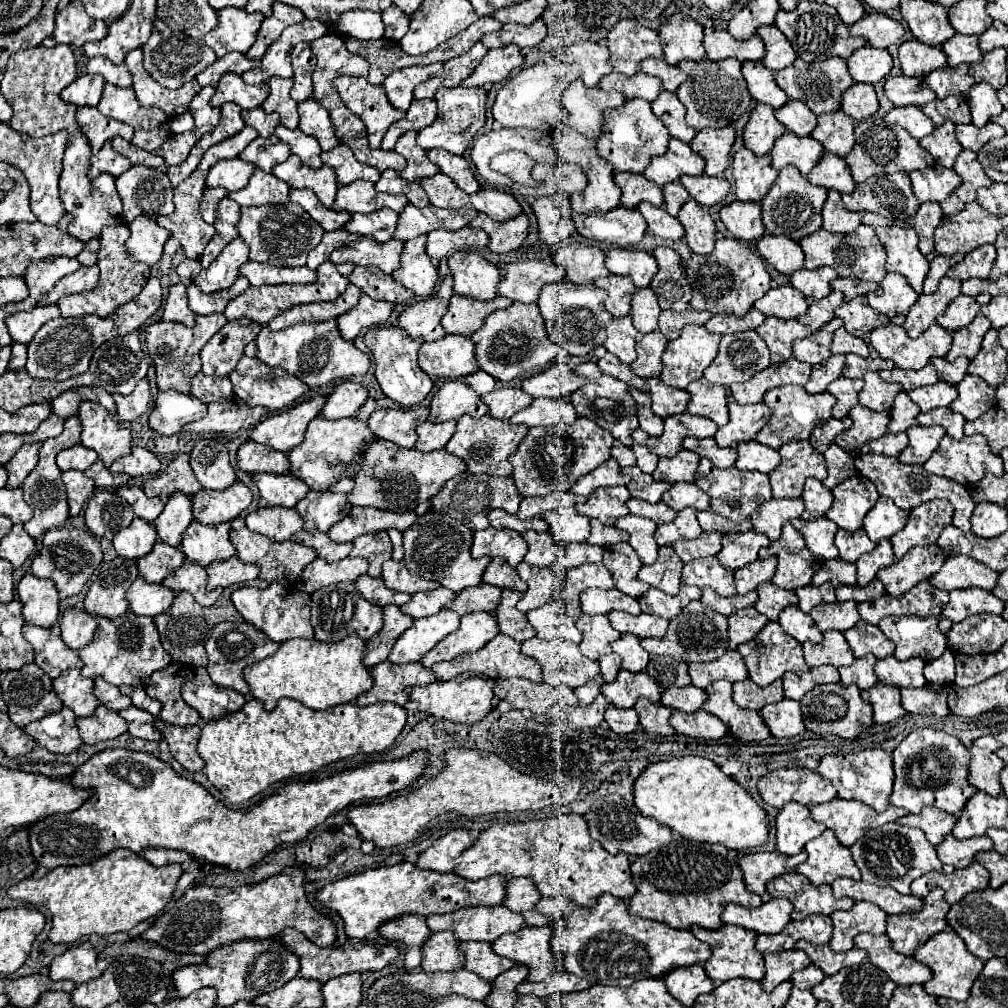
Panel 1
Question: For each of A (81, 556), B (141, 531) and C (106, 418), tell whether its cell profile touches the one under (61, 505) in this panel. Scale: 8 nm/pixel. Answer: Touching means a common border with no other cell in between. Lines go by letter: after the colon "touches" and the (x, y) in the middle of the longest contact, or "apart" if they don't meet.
A: touches (53, 528)
B: apart
C: touches (81, 427)

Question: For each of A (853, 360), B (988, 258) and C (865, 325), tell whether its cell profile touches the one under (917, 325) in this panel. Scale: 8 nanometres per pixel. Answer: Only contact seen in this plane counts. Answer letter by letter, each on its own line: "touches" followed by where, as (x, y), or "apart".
A: apart
B: touches (954, 277)
C: apart

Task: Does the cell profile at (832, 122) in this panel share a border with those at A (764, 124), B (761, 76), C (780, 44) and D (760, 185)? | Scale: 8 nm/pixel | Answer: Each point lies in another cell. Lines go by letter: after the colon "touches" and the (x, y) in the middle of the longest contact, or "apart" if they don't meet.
A: apart
B: apart
C: apart
D: apart

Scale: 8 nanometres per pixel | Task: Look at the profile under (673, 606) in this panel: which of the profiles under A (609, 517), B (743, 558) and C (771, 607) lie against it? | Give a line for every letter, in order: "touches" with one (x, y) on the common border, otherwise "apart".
A: apart
B: apart
C: apart

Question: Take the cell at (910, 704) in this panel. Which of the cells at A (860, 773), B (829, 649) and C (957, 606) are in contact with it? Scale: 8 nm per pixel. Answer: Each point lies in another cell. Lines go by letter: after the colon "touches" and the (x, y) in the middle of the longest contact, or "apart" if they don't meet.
A: apart
B: apart
C: apart

